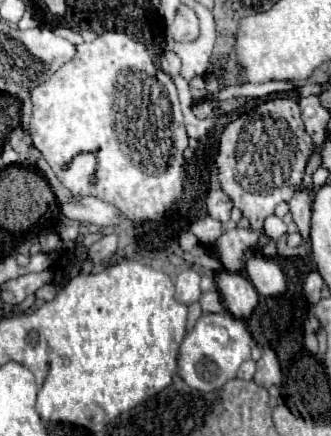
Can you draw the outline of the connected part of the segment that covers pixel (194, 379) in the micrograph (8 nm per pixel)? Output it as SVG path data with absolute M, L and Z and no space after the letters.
M228 310L200 316L196 326L186 334L186 338L180 344L178 374L190 388L196 388L200 392L218 390L228 380L236 378L236 372L242 362L250 360L253 345L254 342L246 324L234 318Z

